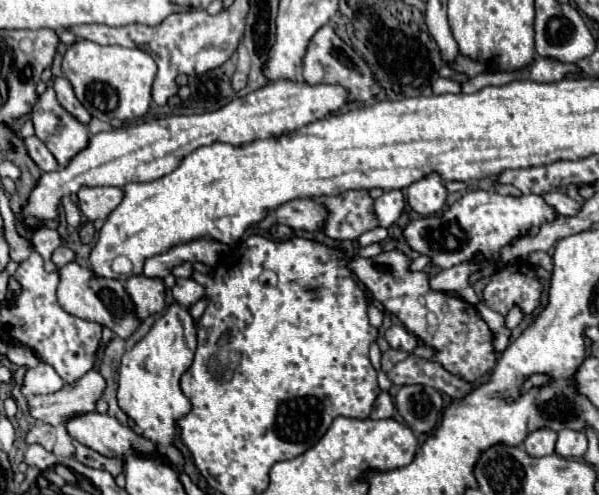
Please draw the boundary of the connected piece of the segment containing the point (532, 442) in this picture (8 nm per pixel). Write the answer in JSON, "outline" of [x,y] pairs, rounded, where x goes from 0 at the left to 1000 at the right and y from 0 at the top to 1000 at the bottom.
{"outline":[[[903,863],[880,879],[880,887],[873,891],[873,903],[883,919],[907,923],[907,919],[927,915],[927,891],[930,891],[930,875],[923,867]]]}

